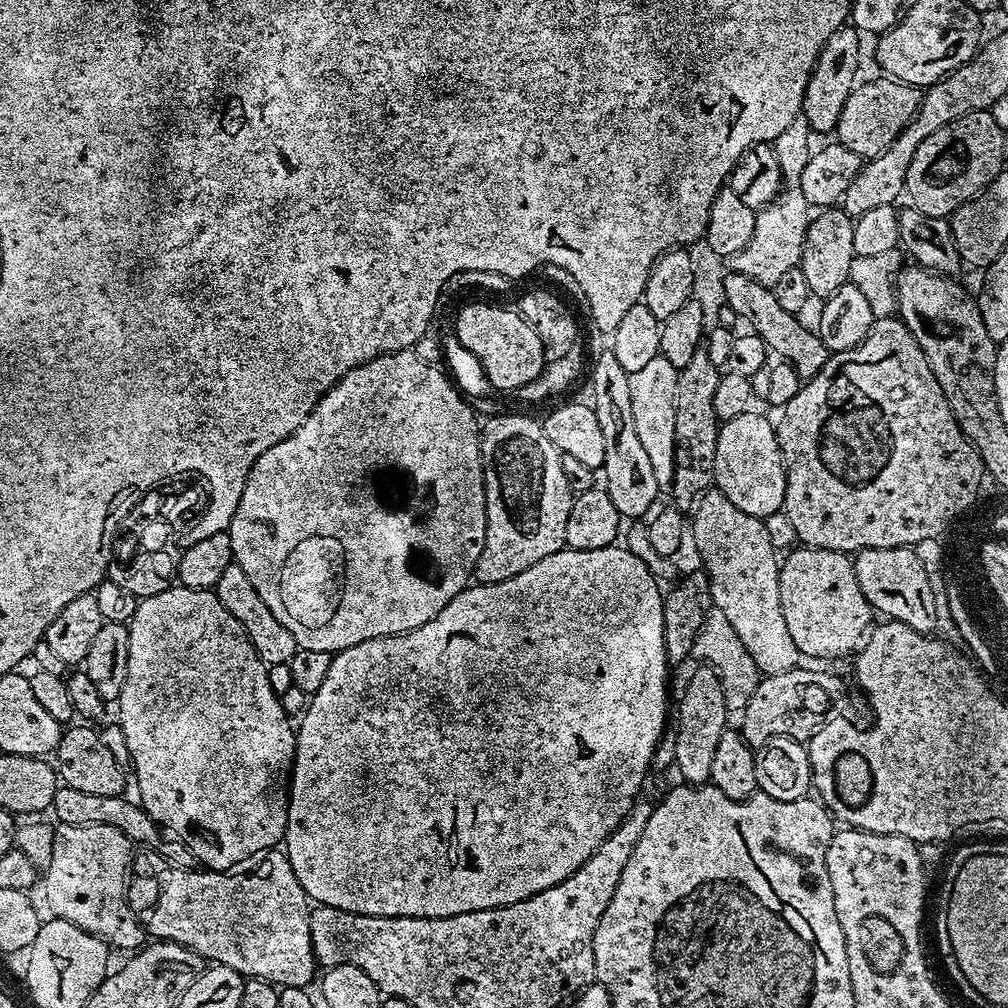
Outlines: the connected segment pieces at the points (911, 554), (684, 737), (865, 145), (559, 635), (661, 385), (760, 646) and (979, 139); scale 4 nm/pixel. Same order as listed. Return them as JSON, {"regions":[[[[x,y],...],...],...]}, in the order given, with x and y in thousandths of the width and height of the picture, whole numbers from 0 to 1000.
{"regions":[[[[907,543],[904,544],[860,544],[848,549],[845,556],[851,581],[863,597],[863,601],[874,612],[890,615],[918,629],[928,628],[927,575],[911,558]]],[[[690,661],[679,688],[675,690],[675,699],[670,699],[671,727],[666,731],[669,736],[669,752],[667,758],[675,765],[680,779],[698,780],[705,775],[704,759],[708,756],[708,747],[712,744],[712,736],[723,721],[724,707],[720,700],[720,688],[716,688],[716,677],[708,664],[701,661]]],[[[872,77],[850,82],[845,92],[839,97],[839,105],[833,111],[827,132],[828,138],[839,145],[839,149],[847,149],[854,157],[870,155],[891,135],[901,123],[902,119],[913,110],[914,88],[897,83],[894,79]]],[[[562,542],[562,543],[560,543],[560,545],[559,545],[559,546],[558,546],[558,547],[557,547],[557,548],[551,548],[551,549],[550,549],[550,550],[546,550],[546,554],[538,554],[538,558],[530,558],[530,562],[526,562],[526,565],[518,565],[518,569],[510,569],[510,573],[502,573],[502,577],[494,577],[494,578],[493,578],[493,579],[474,579],[474,578],[469,578],[469,579],[468,579],[468,580],[467,580],[467,581],[465,581],[465,582],[463,582],[463,583],[459,583],[459,585],[457,585],[457,587],[455,587],[455,589],[454,589],[454,590],[453,590],[453,591],[452,591],[452,592],[451,592],[451,593],[450,593],[450,594],[448,594],[448,596],[447,596],[447,597],[445,597],[445,599],[443,599],[443,600],[442,600],[442,601],[438,601],[438,605],[435,605],[435,609],[434,609],[434,610],[433,610],[433,611],[432,611],[432,612],[431,612],[431,613],[427,613],[427,617],[423,617],[423,618],[422,618],[422,619],[420,619],[420,620],[419,620],[419,621],[415,621],[415,622],[414,622],[414,623],[412,623],[412,624],[411,624],[411,625],[407,625],[407,626],[406,626],[406,627],[400,627],[400,629],[399,629],[399,630],[397,630],[397,631],[380,631],[380,632],[379,632],[379,633],[367,633],[367,634],[366,634],[366,635],[364,635],[364,636],[363,636],[363,637],[355,637],[355,641],[347,641],[347,642],[346,642],[346,643],[344,643],[344,644],[343,644],[343,645],[339,645],[339,646],[338,646],[338,647],[335,647],[335,648],[332,648],[332,650],[330,650],[330,652],[329,652],[329,656],[328,656],[328,657],[327,657],[327,665],[323,665],[323,673],[322,673],[322,674],[321,674],[321,675],[320,675],[320,676],[319,676],[319,681],[315,681],[315,685],[314,685],[314,686],[313,686],[313,687],[311,687],[311,688],[309,688],[309,690],[308,690],[308,693],[307,693],[307,694],[306,694],[306,695],[305,695],[305,702],[303,702],[303,704],[302,704],[302,705],[301,705],[301,707],[300,707],[300,709],[299,709],[299,710],[298,710],[298,711],[297,711],[297,714],[296,714],[296,721],[295,721],[295,722],[294,722],[294,747],[293,747],[293,748],[292,748],[292,756],[291,756],[291,757],[290,757],[290,769],[289,769],[289,771],[288,771],[288,777],[287,777],[287,779],[286,779],[286,818],[285,818],[285,819],[284,819],[284,823],[283,823],[283,824],[282,824],[282,832],[281,832],[281,834],[280,834],[280,837],[281,837],[281,840],[282,840],[282,841],[283,841],[283,842],[284,842],[284,848],[285,848],[285,851],[286,851],[286,854],[287,854],[287,855],[288,855],[288,859],[289,859],[289,860],[290,860],[290,862],[291,862],[291,863],[292,863],[292,867],[293,867],[293,868],[294,868],[294,870],[295,870],[295,871],[296,871],[296,875],[297,875],[297,876],[298,876],[298,878],[299,878],[299,879],[300,879],[300,883],[301,883],[301,884],[302,884],[302,886],[303,886],[303,887],[305,887],[305,888],[306,888],[306,891],[307,891],[307,894],[310,894],[310,895],[313,895],[313,896],[313,896],[313,897],[314,897],[314,898],[319,898],[319,897],[322,897],[322,898],[323,898],[323,899],[327,899],[327,900],[328,900],[328,901],[334,901],[334,902],[335,902],[335,903],[343,903],[343,904],[344,904],[344,905],[351,905],[351,906],[353,906],[353,908],[355,908],[355,909],[418,909],[418,910],[419,910],[419,911],[427,911],[427,912],[428,912],[428,913],[430,913],[430,912],[431,912],[431,911],[442,911],[442,910],[443,910],[443,909],[449,909],[449,908],[450,908],[450,907],[462,907],[462,906],[463,906],[463,905],[473,905],[473,904],[474,904],[474,903],[486,903],[486,902],[487,902],[487,901],[497,901],[497,900],[498,900],[498,899],[506,899],[506,898],[507,898],[507,897],[509,897],[509,896],[510,896],[510,895],[518,895],[518,894],[519,894],[519,893],[521,893],[521,892],[522,892],[522,891],[526,891],[526,890],[527,890],[527,889],[529,889],[529,888],[530,888],[530,887],[538,887],[538,883],[546,883],[546,879],[554,879],[554,878],[555,878],[555,877],[556,877],[556,876],[557,876],[557,875],[558,875],[558,874],[560,874],[560,873],[561,873],[561,872],[562,872],[562,871],[565,871],[565,870],[566,870],[566,869],[568,869],[568,868],[569,868],[569,867],[570,867],[570,865],[571,865],[571,864],[573,864],[573,863],[574,863],[574,861],[575,861],[575,860],[576,860],[576,859],[577,859],[577,858],[578,858],[578,857],[579,857],[579,856],[580,856],[580,855],[582,855],[582,853],[584,853],[584,852],[585,852],[585,851],[586,851],[586,849],[588,849],[588,847],[590,847],[590,845],[592,845],[592,843],[593,843],[593,842],[594,842],[594,841],[595,841],[595,840],[596,840],[596,839],[597,839],[597,838],[599,838],[599,836],[600,836],[600,835],[601,835],[601,831],[602,831],[602,830],[603,830],[603,828],[604,828],[604,827],[605,827],[605,826],[606,826],[606,825],[607,825],[607,824],[608,824],[608,823],[610,823],[610,821],[612,821],[612,819],[613,819],[613,818],[614,818],[614,817],[616,817],[616,816],[618,816],[618,814],[619,814],[619,813],[620,813],[620,813],[622,813],[622,811],[623,811],[623,807],[624,807],[624,806],[626,806],[626,804],[627,804],[627,802],[628,802],[628,800],[630,800],[630,798],[631,798],[631,797],[633,797],[633,795],[634,795],[634,794],[635,794],[635,793],[636,793],[636,790],[635,790],[635,781],[637,781],[637,780],[638,780],[638,778],[639,778],[639,773],[641,773],[641,772],[642,772],[642,770],[643,770],[643,761],[644,761],[644,762],[645,762],[645,763],[646,763],[646,762],[647,762],[647,761],[648,761],[648,758],[649,758],[649,755],[650,755],[650,752],[651,752],[651,742],[652,742],[652,741],[653,741],[653,740],[654,740],[654,739],[655,739],[655,735],[656,735],[656,733],[657,733],[657,731],[658,731],[658,730],[659,730],[659,729],[660,729],[660,726],[659,726],[659,709],[661,709],[661,708],[662,708],[662,706],[663,706],[663,709],[664,709],[664,706],[665,706],[665,698],[664,698],[664,702],[663,702],[663,666],[665,666],[665,660],[664,660],[664,657],[663,657],[663,650],[662,650],[662,649],[661,649],[661,645],[660,645],[660,644],[659,644],[659,592],[660,592],[660,588],[659,588],[659,587],[658,587],[658,586],[657,586],[657,583],[656,583],[656,587],[655,587],[655,583],[654,583],[654,581],[653,581],[653,580],[651,580],[651,575],[650,575],[650,574],[651,574],[651,573],[652,573],[652,572],[651,572],[651,571],[650,571],[650,570],[649,570],[649,568],[648,568],[648,567],[646,567],[646,566],[645,566],[645,565],[643,565],[643,564],[642,564],[642,562],[641,562],[641,559],[640,559],[640,558],[637,558],[637,555],[635,555],[635,554],[631,554],[631,553],[630,553],[630,552],[629,552],[629,550],[627,550],[627,549],[625,549],[625,548],[623,548],[623,545],[622,545],[622,544],[621,544],[621,543],[619,543],[619,542],[608,542],[608,543],[605,543],[605,544],[594,544],[594,545],[593,545],[593,546],[585,546],[585,547],[584,547],[584,548],[582,548],[582,547],[581,547],[581,546],[569,546],[569,545],[568,545],[568,544],[565,544],[565,543],[563,543],[563,542]]],[[[654,352],[645,355],[644,361],[623,374],[629,427],[633,427],[633,438],[637,438],[641,451],[645,453],[649,474],[656,486],[666,485],[669,474],[669,379],[672,368],[659,353]]],[[[707,482],[686,505],[685,536],[690,539],[690,548],[698,559],[696,563],[706,590],[705,602],[719,609],[755,670],[780,669],[793,662],[796,652],[781,624],[776,593],[772,589],[775,557],[764,538],[764,530],[760,530],[757,515],[736,510],[720,490]]],[[[980,109],[951,115],[946,121],[935,125],[935,129],[927,129],[927,133],[920,135],[915,145],[911,145],[903,161],[903,169],[899,169],[897,189],[900,197],[905,197],[902,198],[904,205],[911,207],[916,214],[943,215],[948,207],[971,194],[986,176],[992,174],[998,163],[998,156],[994,153],[994,141],[997,137],[997,128],[986,121]]]]}

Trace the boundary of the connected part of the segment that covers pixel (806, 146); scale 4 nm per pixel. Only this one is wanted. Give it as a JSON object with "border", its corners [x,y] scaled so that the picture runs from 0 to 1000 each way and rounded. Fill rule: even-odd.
{"border":[[[794,112],[766,141],[769,155],[772,157],[776,186],[765,201],[751,209],[744,240],[732,252],[724,254],[720,260],[725,269],[735,271],[750,282],[761,286],[766,286],[778,269],[793,265],[794,262],[799,228],[806,215],[804,203],[797,195],[795,187],[796,168],[806,152],[804,137],[806,130],[803,121],[798,113]]]}

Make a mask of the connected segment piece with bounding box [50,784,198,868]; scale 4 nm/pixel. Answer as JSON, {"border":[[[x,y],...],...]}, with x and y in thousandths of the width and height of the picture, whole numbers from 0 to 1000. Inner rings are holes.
{"border":[[[61,779],[54,792],[50,794],[50,800],[54,802],[56,813],[65,818],[85,818],[85,817],[105,817],[113,819],[114,822],[121,823],[127,833],[133,837],[145,835],[148,840],[155,840],[155,843],[162,847],[171,857],[179,861],[191,861],[195,858],[195,851],[190,844],[179,833],[166,831],[167,833],[156,837],[161,828],[160,822],[154,813],[151,813],[143,806],[138,797],[125,793],[124,789],[97,789],[82,787],[67,779]]]}

